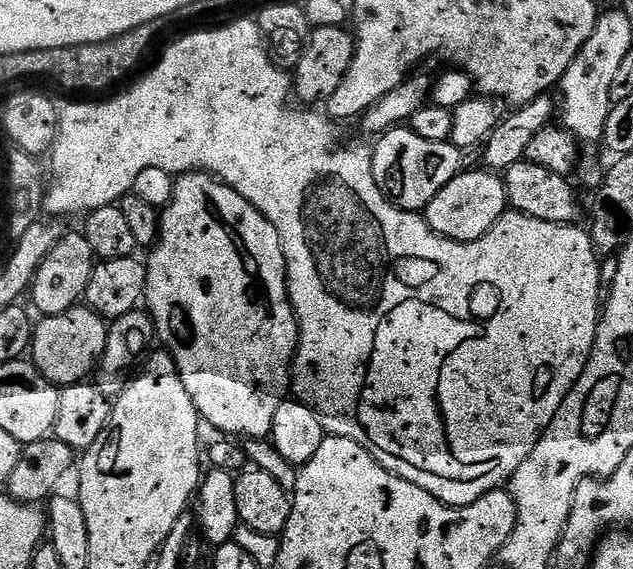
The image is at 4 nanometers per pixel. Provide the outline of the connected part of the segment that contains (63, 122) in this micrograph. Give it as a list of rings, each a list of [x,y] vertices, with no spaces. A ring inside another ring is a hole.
[[[257,20],[250,21],[234,21],[231,25],[226,25],[223,29],[206,29],[203,33],[198,33],[195,37],[182,37],[179,41],[174,41],[162,53],[162,58],[158,61],[158,66],[147,75],[143,81],[135,80],[130,85],[136,95],[136,109],[130,109],[130,105],[126,105],[126,101],[130,101],[130,97],[124,97],[120,92],[112,96],[111,101],[98,101],[95,105],[70,105],[67,109],[61,110],[58,119],[58,139],[54,142],[52,156],[48,161],[49,168],[52,170],[52,176],[48,181],[48,188],[45,200],[45,212],[54,219],[67,219],[66,217],[74,217],[77,213],[88,215],[92,211],[96,211],[100,207],[108,207],[112,204],[110,197],[98,197],[98,188],[103,185],[108,192],[114,193],[120,188],[122,191],[133,190],[136,178],[141,172],[148,168],[159,168],[162,171],[168,171],[175,175],[183,173],[208,172],[215,177],[223,180],[230,185],[244,199],[248,199],[248,203],[252,203],[252,207],[256,207],[264,214],[272,223],[272,227],[278,229],[278,234],[282,240],[282,250],[284,251],[284,259],[286,260],[286,286],[290,289],[290,302],[294,308],[294,314],[298,316],[298,327],[300,336],[298,338],[298,352],[294,354],[294,363],[292,366],[292,393],[297,400],[306,405],[313,411],[322,421],[322,428],[326,430],[331,437],[343,437],[344,439],[352,439],[356,443],[360,443],[360,447],[368,450],[378,462],[388,471],[392,471],[396,475],[400,475],[404,479],[408,479],[408,483],[416,483],[416,487],[424,487],[424,491],[428,491],[436,499],[440,499],[444,504],[455,509],[463,509],[466,505],[474,505],[486,493],[491,493],[494,489],[503,488],[509,482],[510,477],[520,467],[520,463],[524,463],[524,459],[528,459],[528,455],[536,447],[536,443],[542,437],[542,433],[552,423],[552,419],[556,415],[556,411],[560,411],[560,407],[564,403],[564,399],[568,399],[572,387],[576,387],[582,380],[582,372],[588,363],[588,359],[592,355],[592,347],[594,340],[598,334],[598,318],[600,310],[604,305],[604,287],[600,283],[600,257],[594,251],[594,244],[590,238],[589,232],[585,228],[581,229],[581,224],[561,225],[560,223],[548,223],[539,217],[532,215],[524,215],[523,213],[515,213],[507,211],[499,221],[495,223],[490,230],[480,239],[475,241],[453,241],[447,237],[442,237],[436,231],[432,231],[432,227],[426,222],[425,216],[419,215],[417,212],[399,209],[393,202],[382,193],[382,189],[377,185],[377,181],[373,175],[373,152],[371,146],[368,145],[338,145],[338,133],[335,122],[329,116],[323,115],[318,111],[303,111],[301,108],[289,109],[286,106],[286,100],[292,97],[292,77],[287,70],[278,68],[274,64],[271,54],[268,52],[267,46],[264,44],[264,34],[262,26]],[[126,137],[130,137],[130,141],[136,142],[130,154],[124,151],[106,151],[106,141],[126,141]]]

